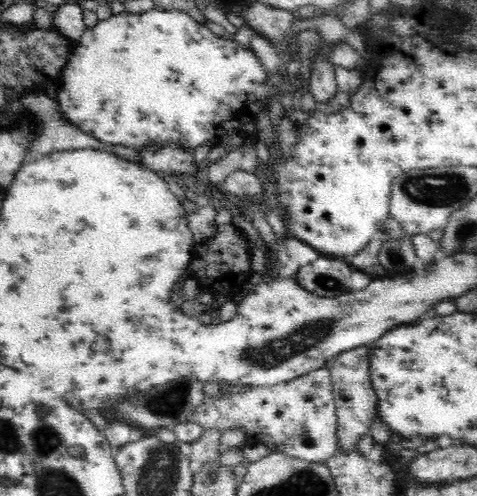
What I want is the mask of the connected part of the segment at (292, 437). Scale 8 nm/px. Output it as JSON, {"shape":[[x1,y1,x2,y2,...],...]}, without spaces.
{"shape":[[327,367,318,368,318,370,312,370,312,372,308,372,308,374,304,374,304,376,298,376,298,378,294,378,294,380,290,380,290,382,280,382,280,384,276,384,276,386,243,386,243,384,238,384,238,386,230,386,225,387,224,390,221,390,222,396,219,399,207,399,200,404,199,408,195,413,195,422,200,423,204,428,211,428,212,430,217,430,218,432,228,432,228,430,232,430,232,428,241,428,245,432,245,440,246,443,260,443,266,444,266,446,270,446,270,448,274,448,276,453,282,453,285,456,291,456,291,458,300,458,302,460,307,460,308,462,320,462,325,464,328,459,332,458,334,454,336,454,337,442,338,442,338,420,337,420,337,411,335,408,335,398,333,397,333,384,331,379,331,372]]}

